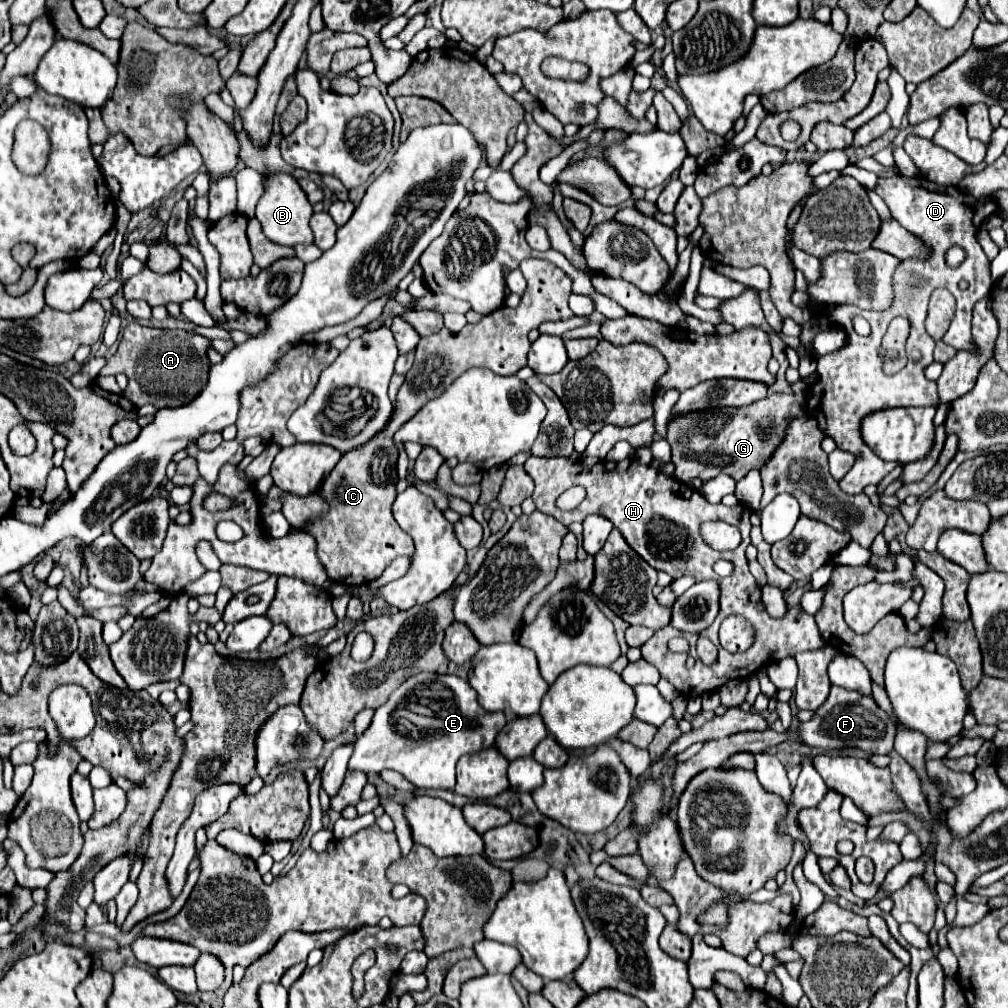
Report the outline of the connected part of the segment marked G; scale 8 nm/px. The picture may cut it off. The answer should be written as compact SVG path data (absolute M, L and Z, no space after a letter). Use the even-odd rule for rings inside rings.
M787 393L767 395L763 401L755 401L747 407L725 407L675 415L667 425L665 439L671 445L671 461L675 463L677 481L687 483L693 477L711 481L721 473L733 477L735 481L741 481L751 469L761 469L761 465L765 465L765 459L769 461L773 449L781 445L789 423L803 415L807 415L805 397Z

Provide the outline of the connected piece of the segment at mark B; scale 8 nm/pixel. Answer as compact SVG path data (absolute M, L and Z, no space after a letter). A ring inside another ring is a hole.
M285 173L279 175L271 175L265 181L265 193L257 203L257 211L255 217L259 219L263 233L269 241L285 245L285 247L295 247L295 245L311 245L315 241L313 231L309 227L309 219L313 215L313 207L307 201L303 189L299 187L299 183Z

